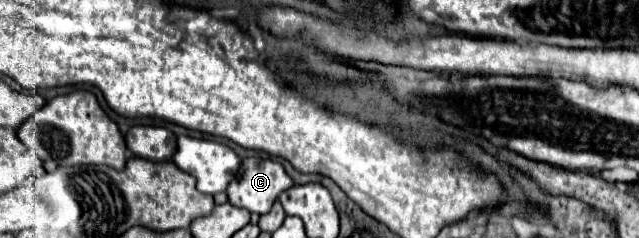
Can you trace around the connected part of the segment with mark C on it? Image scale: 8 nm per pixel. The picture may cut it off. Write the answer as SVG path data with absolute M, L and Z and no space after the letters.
M247 158L241 164L237 178L229 184L229 202L249 212L267 214L277 196L293 186L285 168L267 158Z

